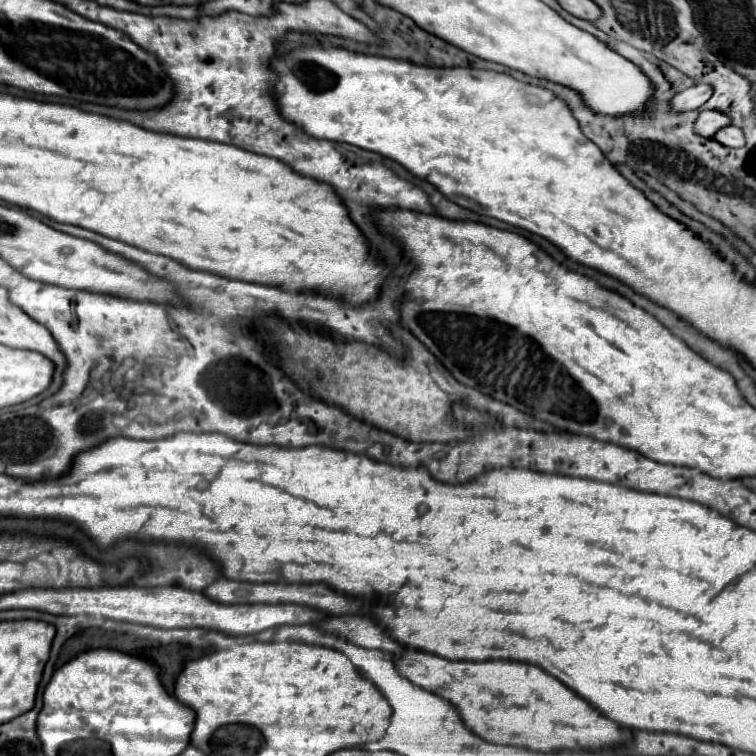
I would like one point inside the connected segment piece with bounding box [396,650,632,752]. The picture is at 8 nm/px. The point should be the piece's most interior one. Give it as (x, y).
(504, 702)

